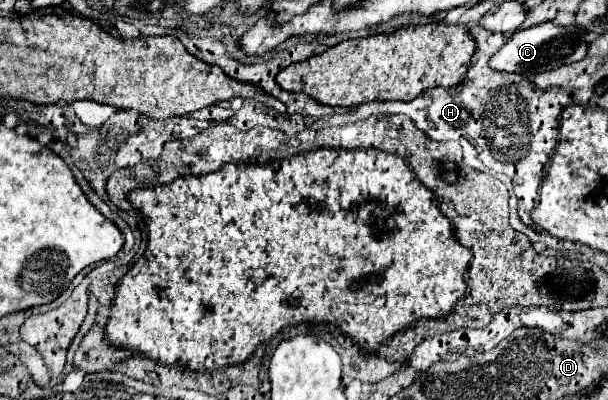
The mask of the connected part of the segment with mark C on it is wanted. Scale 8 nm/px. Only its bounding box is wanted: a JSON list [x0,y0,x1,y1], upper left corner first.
[489,21,587,75]

